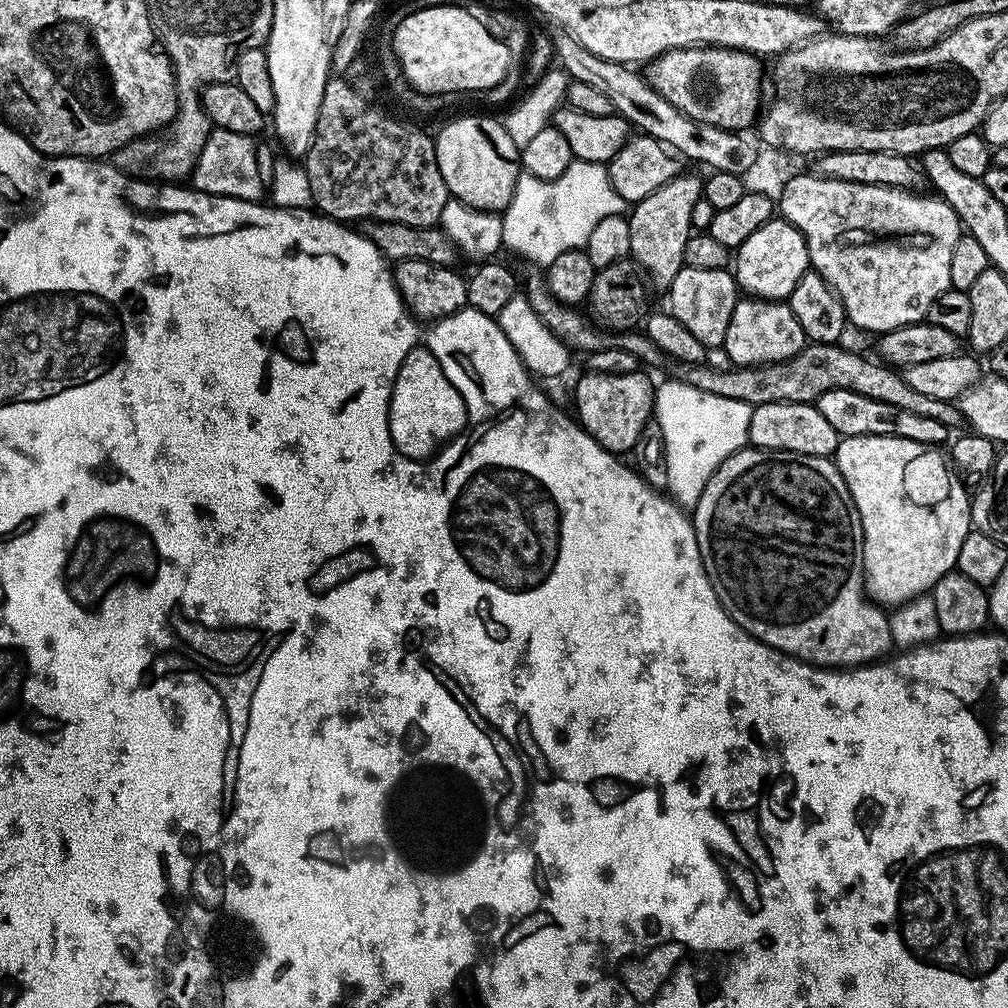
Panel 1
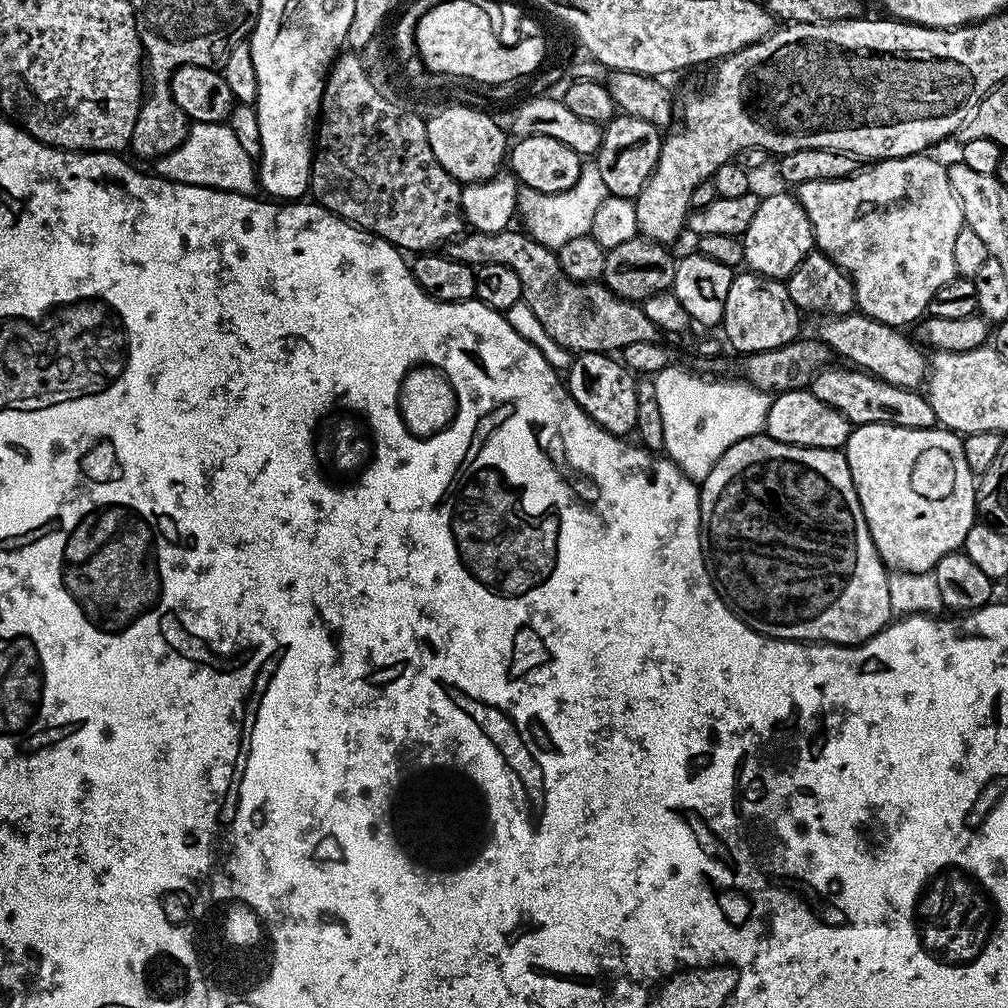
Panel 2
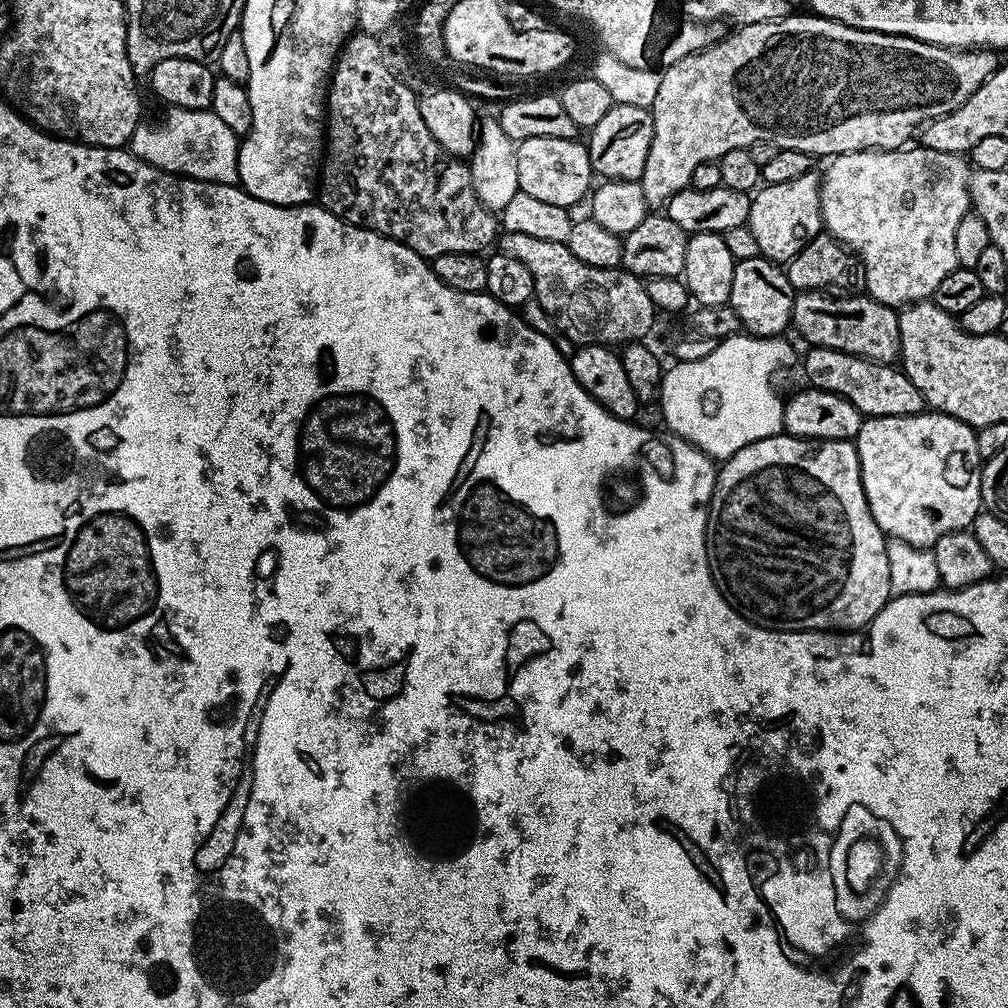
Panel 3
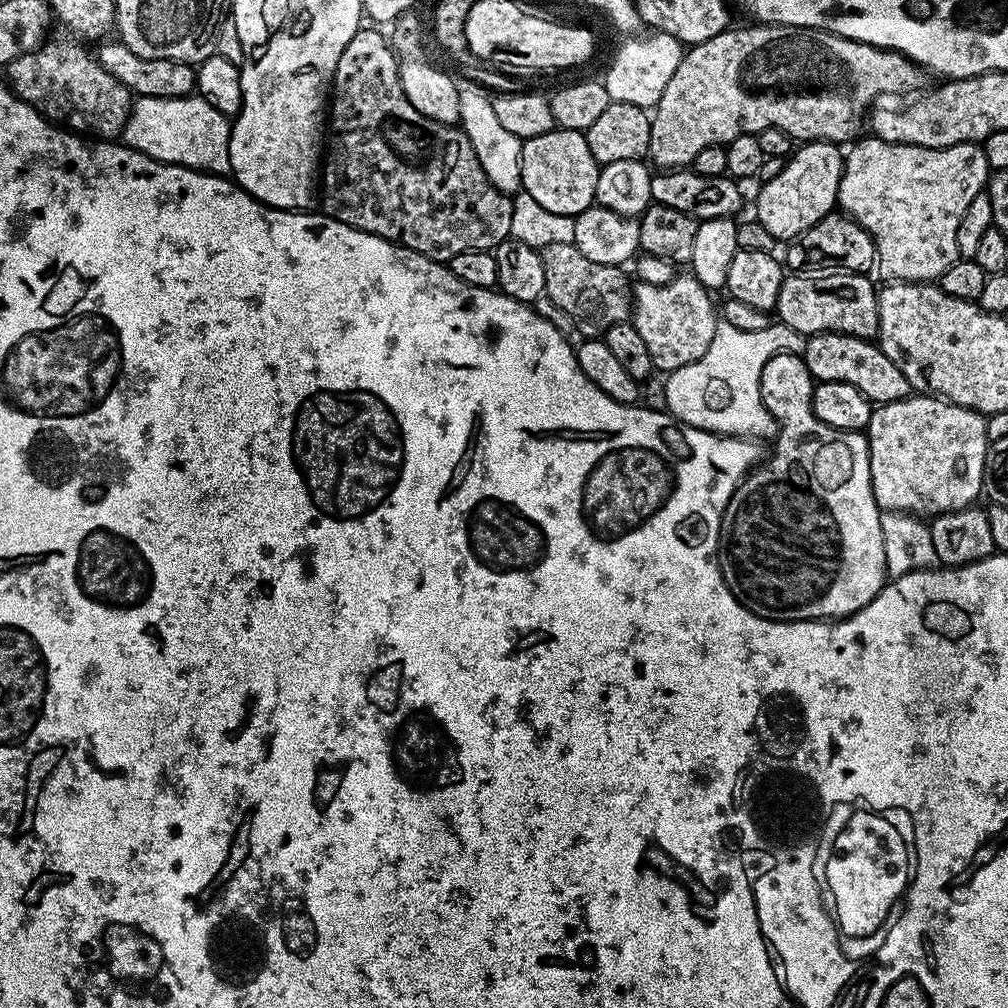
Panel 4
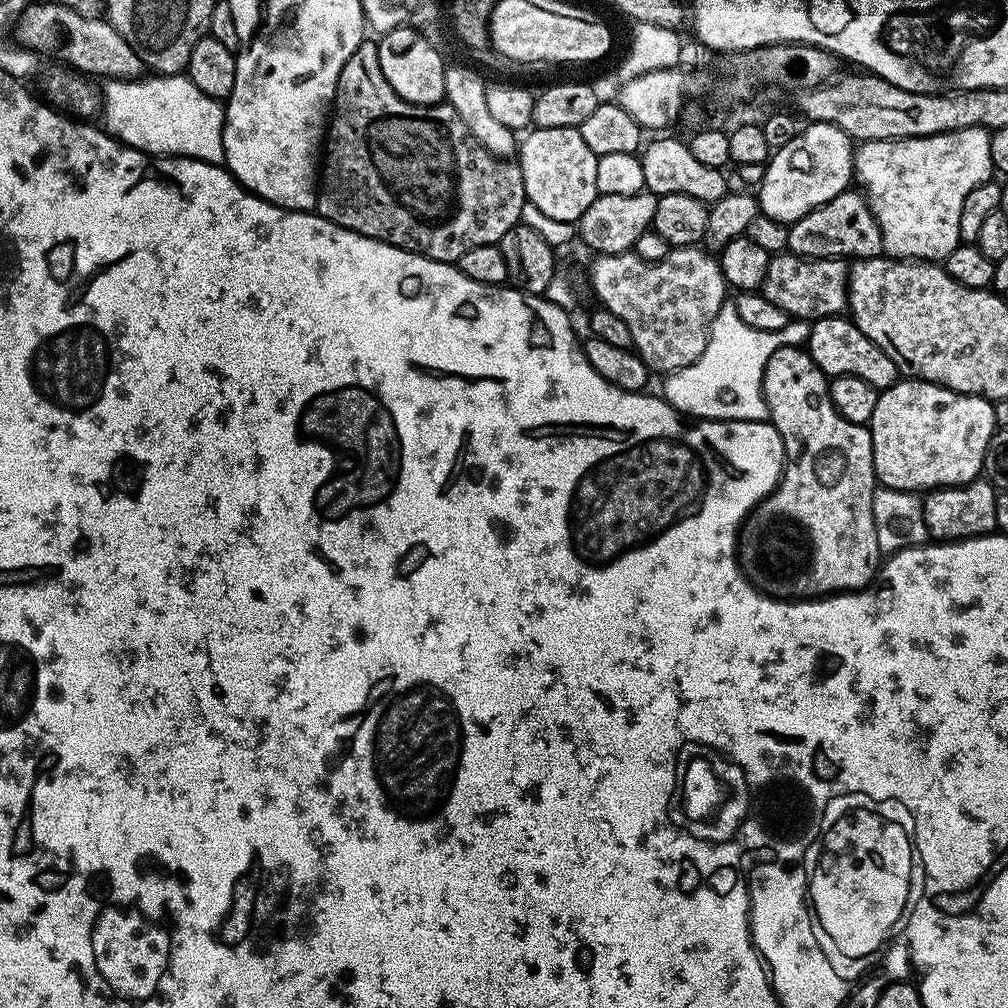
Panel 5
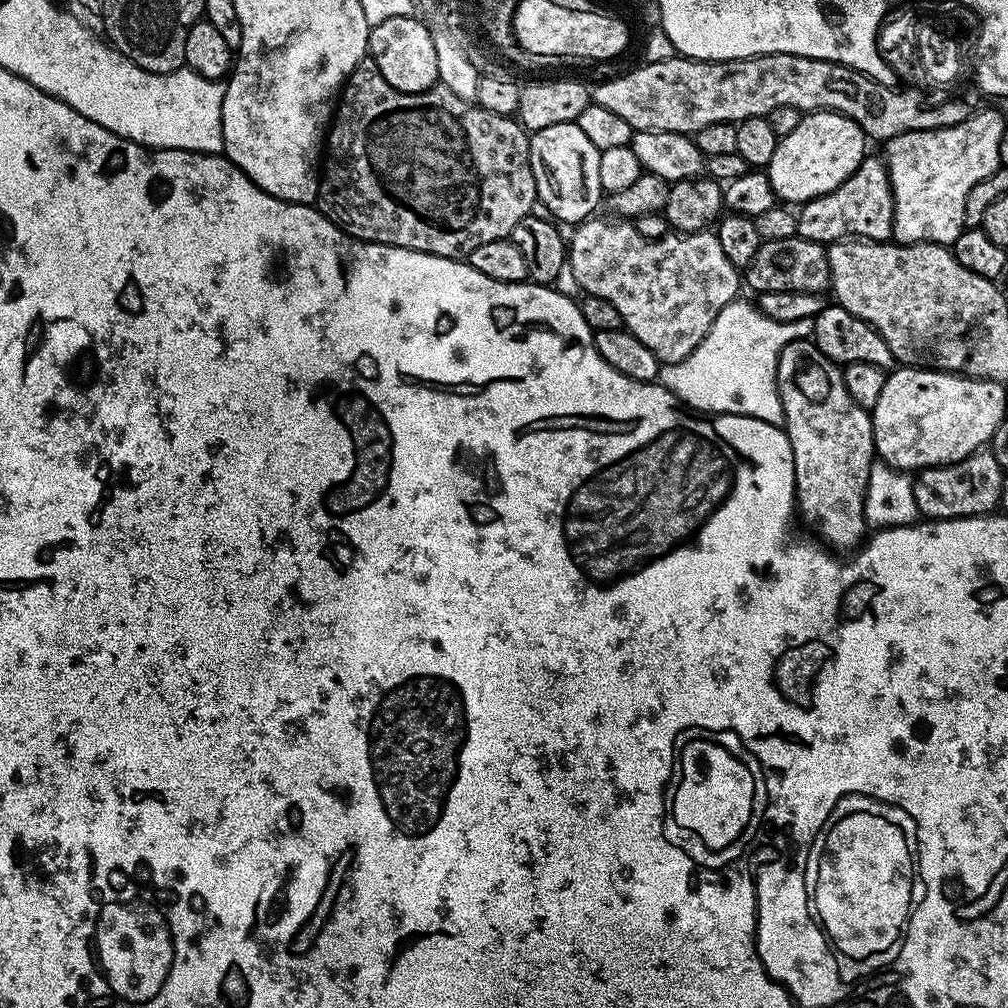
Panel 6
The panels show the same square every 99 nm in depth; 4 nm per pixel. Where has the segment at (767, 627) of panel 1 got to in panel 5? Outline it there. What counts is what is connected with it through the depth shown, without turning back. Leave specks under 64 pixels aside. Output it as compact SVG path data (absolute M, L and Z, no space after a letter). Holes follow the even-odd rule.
M785 346L782 348L776 348L774 350L774 354L770 354L770 358L766 362L766 370L764 371L764 401L768 404L768 415L770 417L771 423L779 427L780 434L784 437L784 454L786 457L786 463L784 466L784 473L781 474L780 481L777 482L774 491L771 492L769 496L764 497L764 499L761 500L760 503L757 504L756 507L748 513L747 520L741 524L740 534L738 537L738 559L741 568L744 570L744 575L747 576L748 579L751 580L752 583L755 584L761 592L770 596L775 596L777 598L816 598L821 594L835 594L837 592L855 592L857 590L863 590L869 587L869 585L871 585L873 581L877 579L878 569L882 564L882 553L880 551L880 547L878 546L878 534L876 533L876 527L874 526L874 514L872 513L872 495L875 494L878 487L876 471L874 470L874 458L872 457L872 434L871 431L865 427L865 425L850 422L846 418L842 418L842 414L838 414L838 410L835 408L835 406L832 405L832 399L828 393L829 383L829 377L825 376L823 370L821 370L821 368L816 365L811 354L809 354L807 350L800 346Z

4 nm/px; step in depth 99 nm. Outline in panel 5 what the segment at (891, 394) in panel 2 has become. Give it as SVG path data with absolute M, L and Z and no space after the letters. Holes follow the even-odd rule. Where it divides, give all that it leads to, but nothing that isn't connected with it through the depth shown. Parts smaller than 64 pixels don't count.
M847 315L827 316L821 320L811 321L812 329L808 335L806 350L814 358L814 362L823 370L825 376L854 376L870 382L877 390L894 386L902 374L898 366L879 348Z

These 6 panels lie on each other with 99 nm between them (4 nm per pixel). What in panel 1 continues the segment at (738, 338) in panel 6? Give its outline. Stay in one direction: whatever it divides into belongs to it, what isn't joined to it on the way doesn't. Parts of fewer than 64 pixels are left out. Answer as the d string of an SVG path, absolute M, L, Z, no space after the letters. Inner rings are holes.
M680 380L665 381L654 392L654 419L662 426L668 467L667 491L681 508L691 510L698 498L702 498L702 490L706 490L706 482L710 482L714 470L718 470L730 454L748 444L753 405L694 390L694 386Z

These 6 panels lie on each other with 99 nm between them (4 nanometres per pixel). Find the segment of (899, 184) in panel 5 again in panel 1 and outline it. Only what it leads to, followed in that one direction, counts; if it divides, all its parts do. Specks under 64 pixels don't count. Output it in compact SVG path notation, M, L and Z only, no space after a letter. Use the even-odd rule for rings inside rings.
M819 174L789 177L780 194L779 215L789 220L804 236L811 271L822 274L822 278L840 295L853 329L883 334L907 324L921 323L928 315L930 302L952 287L950 258L954 254L954 242L958 242L962 234L960 219L939 196L916 194L903 188L862 185Z

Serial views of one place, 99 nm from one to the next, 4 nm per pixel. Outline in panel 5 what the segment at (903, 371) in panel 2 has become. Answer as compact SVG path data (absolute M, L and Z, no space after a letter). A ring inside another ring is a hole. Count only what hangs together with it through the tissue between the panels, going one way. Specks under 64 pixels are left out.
M785 250L769 255L762 294L776 306L782 306L789 318L811 322L838 316L847 313L850 308L849 271L849 265L840 258L806 260Z

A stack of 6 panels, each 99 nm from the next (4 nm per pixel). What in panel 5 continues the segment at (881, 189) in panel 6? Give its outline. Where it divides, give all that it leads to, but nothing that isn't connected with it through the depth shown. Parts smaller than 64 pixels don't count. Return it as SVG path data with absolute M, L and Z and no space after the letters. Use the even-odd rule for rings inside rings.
M849 190L830 198L830 202L794 221L788 229L787 251L806 260L834 260L848 256L856 260L868 260L884 252L884 243L882 230L867 196L863 191Z

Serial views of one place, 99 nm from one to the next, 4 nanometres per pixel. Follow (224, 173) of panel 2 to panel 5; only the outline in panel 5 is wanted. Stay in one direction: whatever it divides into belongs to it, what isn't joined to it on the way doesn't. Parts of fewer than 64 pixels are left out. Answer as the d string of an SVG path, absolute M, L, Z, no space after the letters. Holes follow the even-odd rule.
M152 74L138 80L109 79L105 84L102 124L120 143L154 156L189 156L207 164L224 164L225 105L202 94L187 75Z

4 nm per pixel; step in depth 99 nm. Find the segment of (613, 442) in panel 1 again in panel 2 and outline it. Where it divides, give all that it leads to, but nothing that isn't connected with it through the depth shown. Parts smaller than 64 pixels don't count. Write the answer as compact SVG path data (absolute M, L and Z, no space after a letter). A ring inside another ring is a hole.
M581 352L566 370L568 393L580 409L610 434L624 438L635 433L638 418L637 377L615 355L607 352Z

